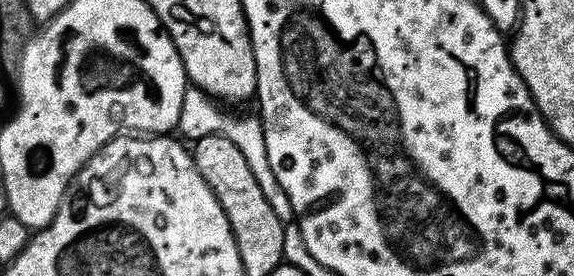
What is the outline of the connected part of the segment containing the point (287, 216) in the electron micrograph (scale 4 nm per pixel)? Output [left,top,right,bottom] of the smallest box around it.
[176,86,295,225]

